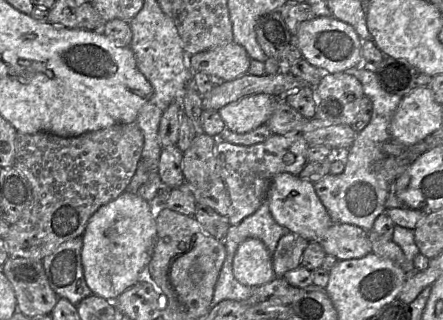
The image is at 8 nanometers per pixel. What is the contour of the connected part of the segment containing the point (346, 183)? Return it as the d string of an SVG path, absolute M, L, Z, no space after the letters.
M353 67L344 72L360 81L364 96L372 101L371 120L363 130L357 133L349 150L340 150L345 162L344 171L338 175L330 173L325 175L314 183L314 188L334 223L351 224L370 232L373 230L376 218L385 213L385 202L391 184L383 178L376 177L375 164L385 157L381 146L390 140L389 125L402 97L386 92L381 87L376 72L363 67Z

